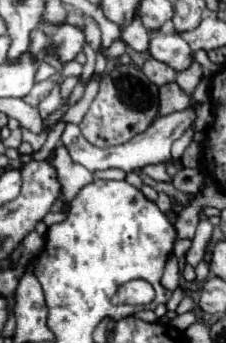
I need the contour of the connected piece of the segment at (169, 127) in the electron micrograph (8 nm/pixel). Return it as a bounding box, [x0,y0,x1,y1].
[62,106,196,172]

